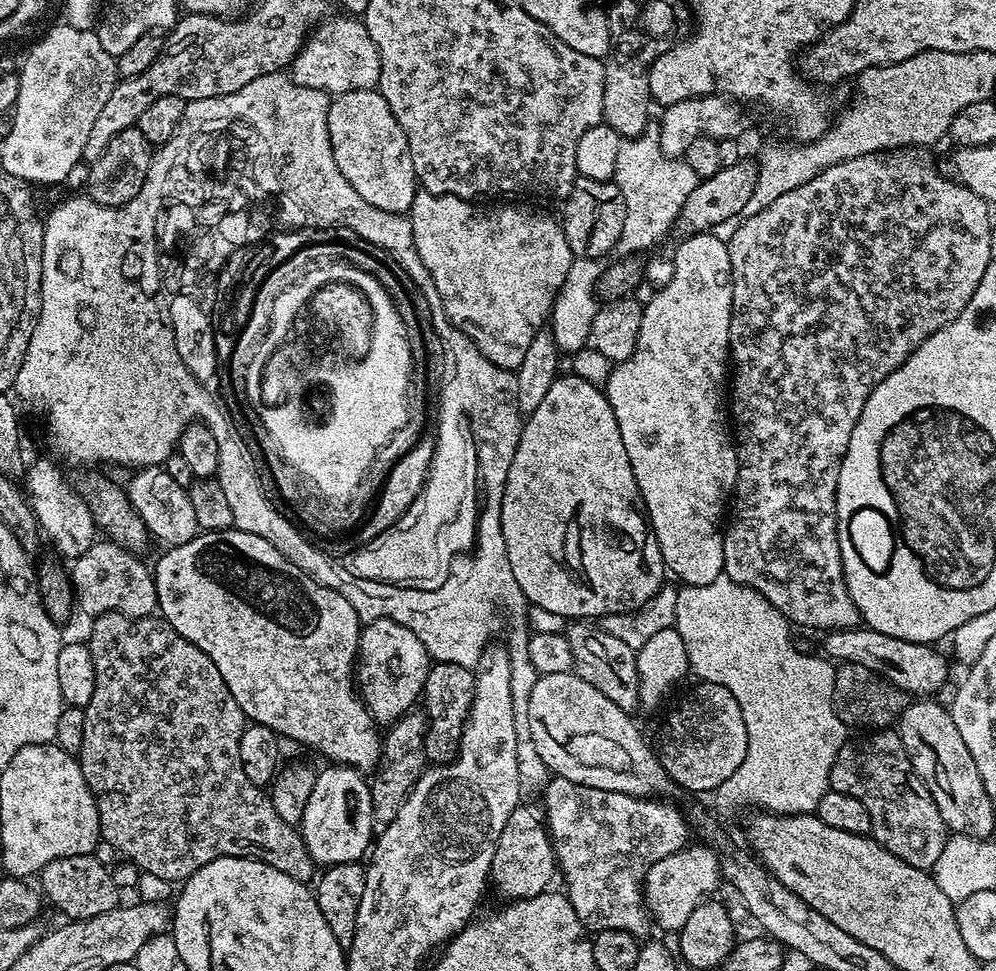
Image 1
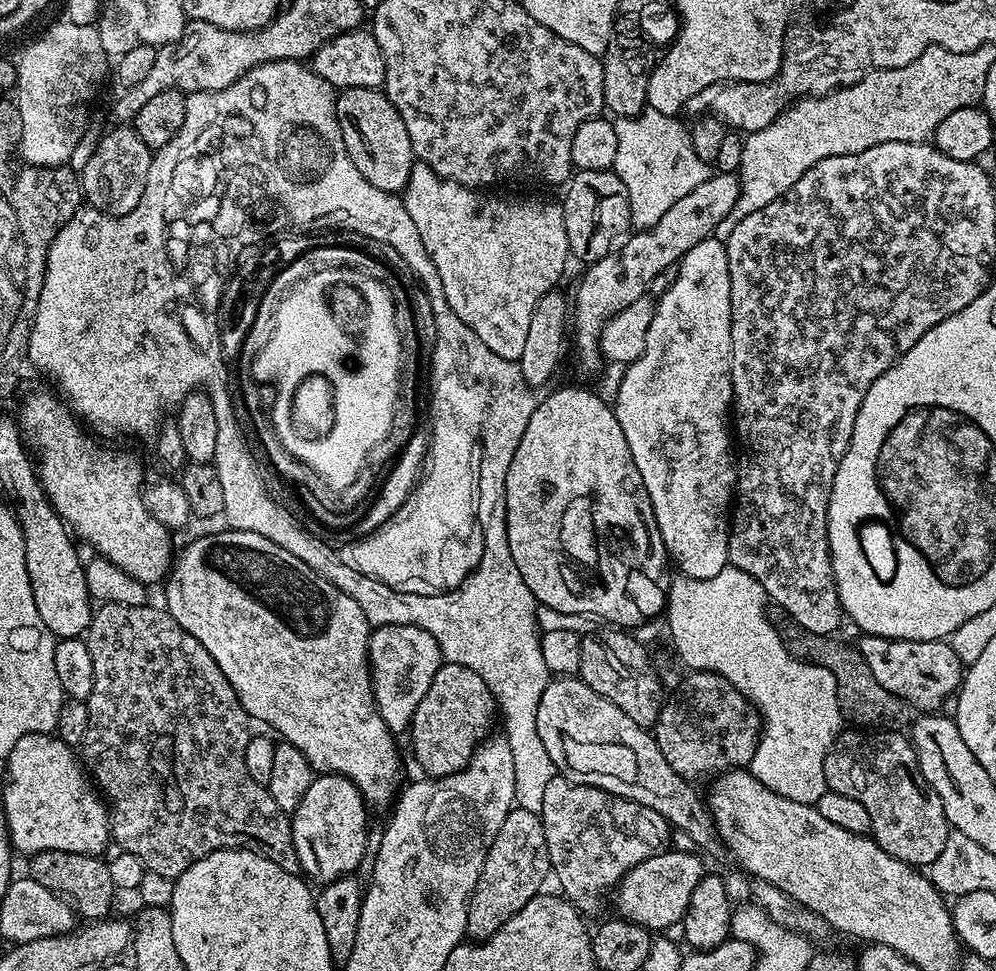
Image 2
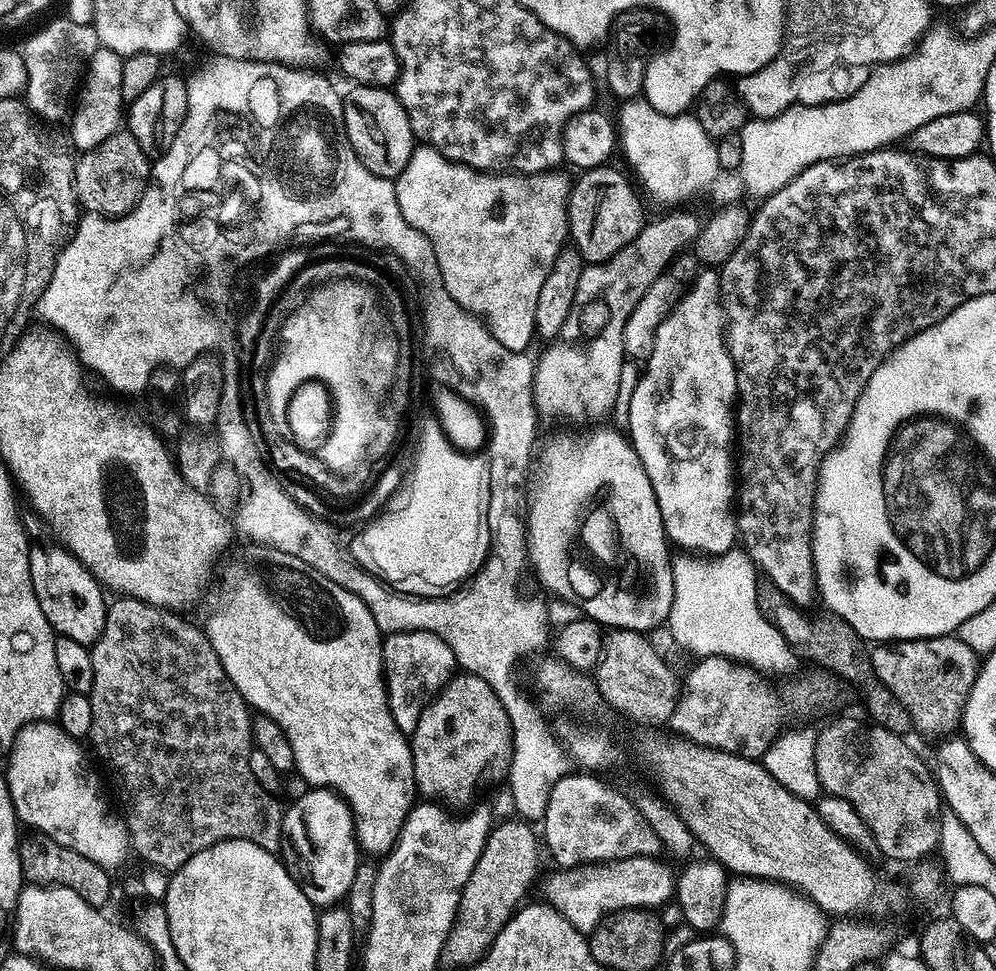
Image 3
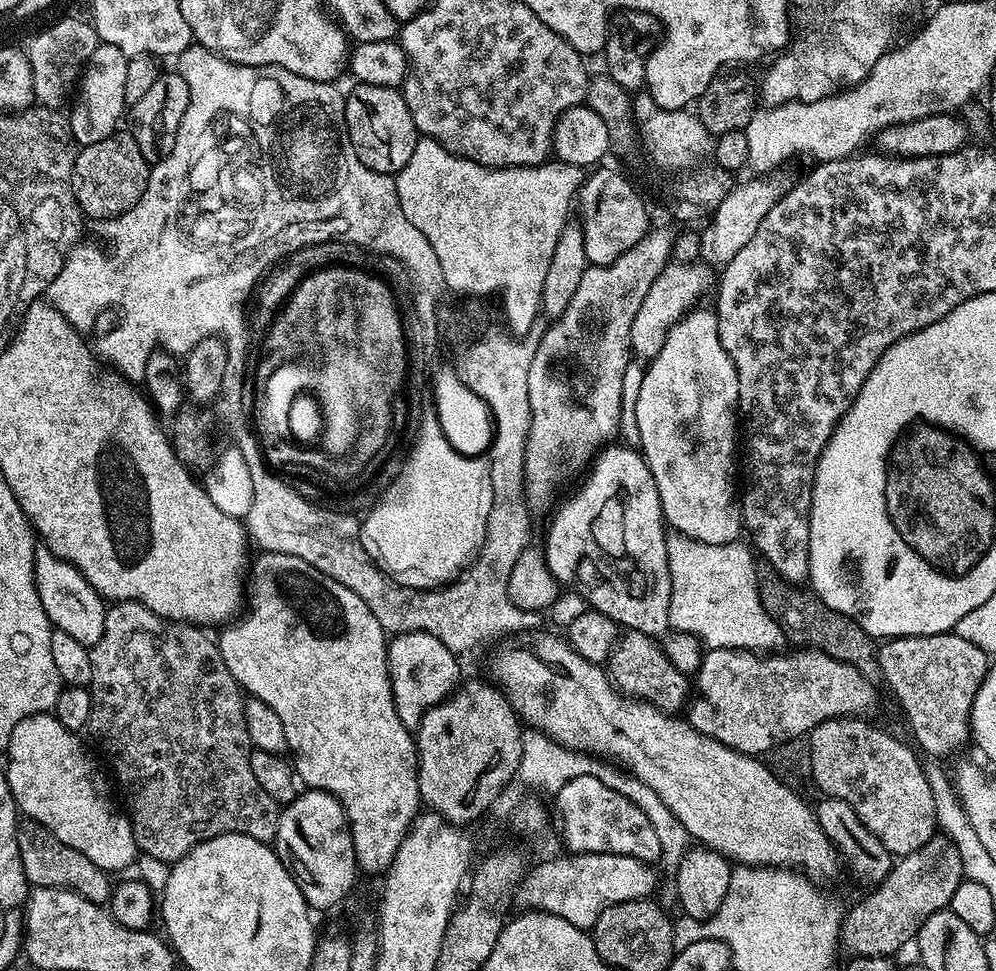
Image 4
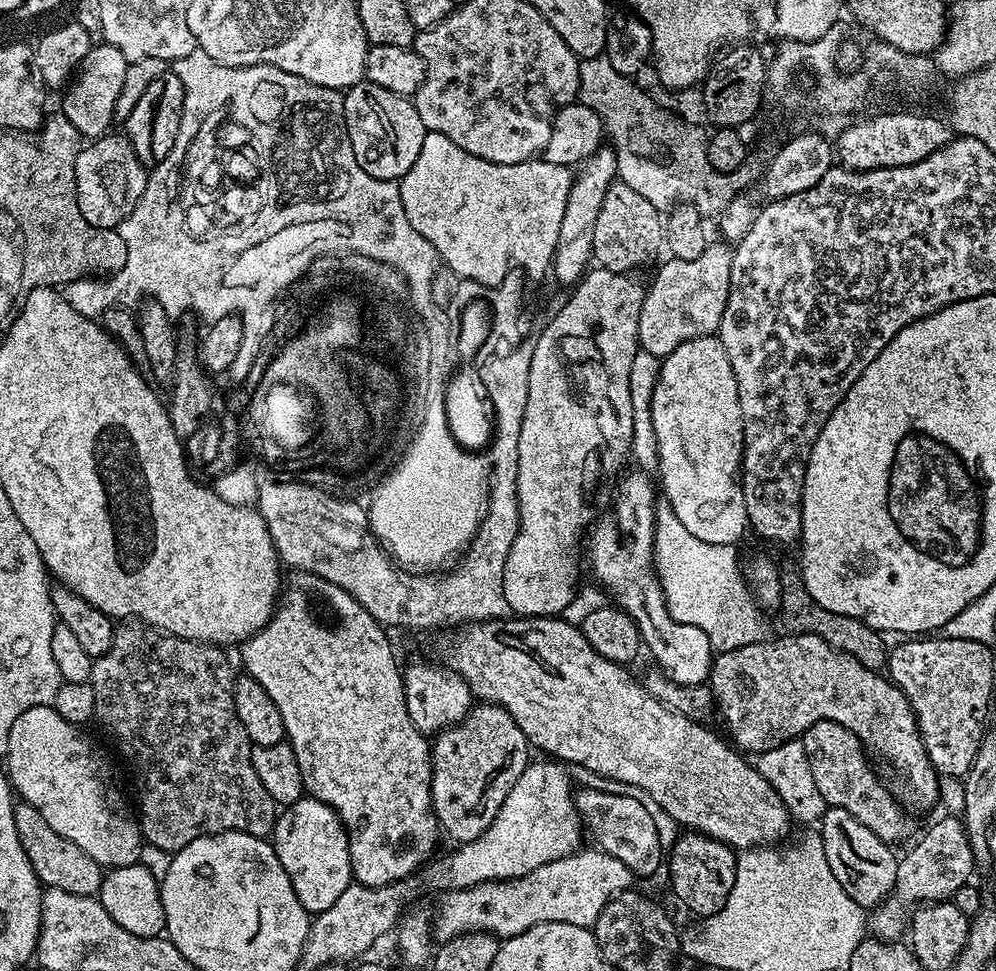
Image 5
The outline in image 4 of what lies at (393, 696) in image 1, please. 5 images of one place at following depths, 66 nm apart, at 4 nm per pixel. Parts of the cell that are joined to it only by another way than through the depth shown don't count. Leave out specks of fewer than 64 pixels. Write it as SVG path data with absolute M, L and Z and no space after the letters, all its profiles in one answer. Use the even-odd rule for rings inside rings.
M401 632L388 640L388 673L392 679L394 706L408 729L415 729L429 708L455 693L462 680L456 660L457 653L429 632Z

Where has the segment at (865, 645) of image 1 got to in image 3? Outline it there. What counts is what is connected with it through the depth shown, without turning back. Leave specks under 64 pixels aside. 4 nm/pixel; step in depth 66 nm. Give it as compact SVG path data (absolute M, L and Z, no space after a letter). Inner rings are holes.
M949 634L947 636L929 636L923 640L897 640L895 642L880 642L871 649L872 665L876 671L876 676L890 690L890 694L894 694L898 698L898 702L902 702L902 706L906 706L906 710L910 714L913 725L917 729L921 728L924 732L944 732L940 734L948 734L953 731L952 728L961 723L964 714L964 703L970 694L970 690L974 686L974 678L978 671L978 654L974 650L970 650L964 642L959 638L959 635Z

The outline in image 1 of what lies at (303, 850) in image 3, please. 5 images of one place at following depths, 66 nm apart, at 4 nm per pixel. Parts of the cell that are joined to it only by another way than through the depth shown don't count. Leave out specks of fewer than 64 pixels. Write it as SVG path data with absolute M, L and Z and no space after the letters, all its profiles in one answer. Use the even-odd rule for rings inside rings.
M327 767L317 771L314 791L310 794L310 802L306 802L306 814L302 814L298 831L317 866L355 864L369 855L374 843L372 789L359 768Z

